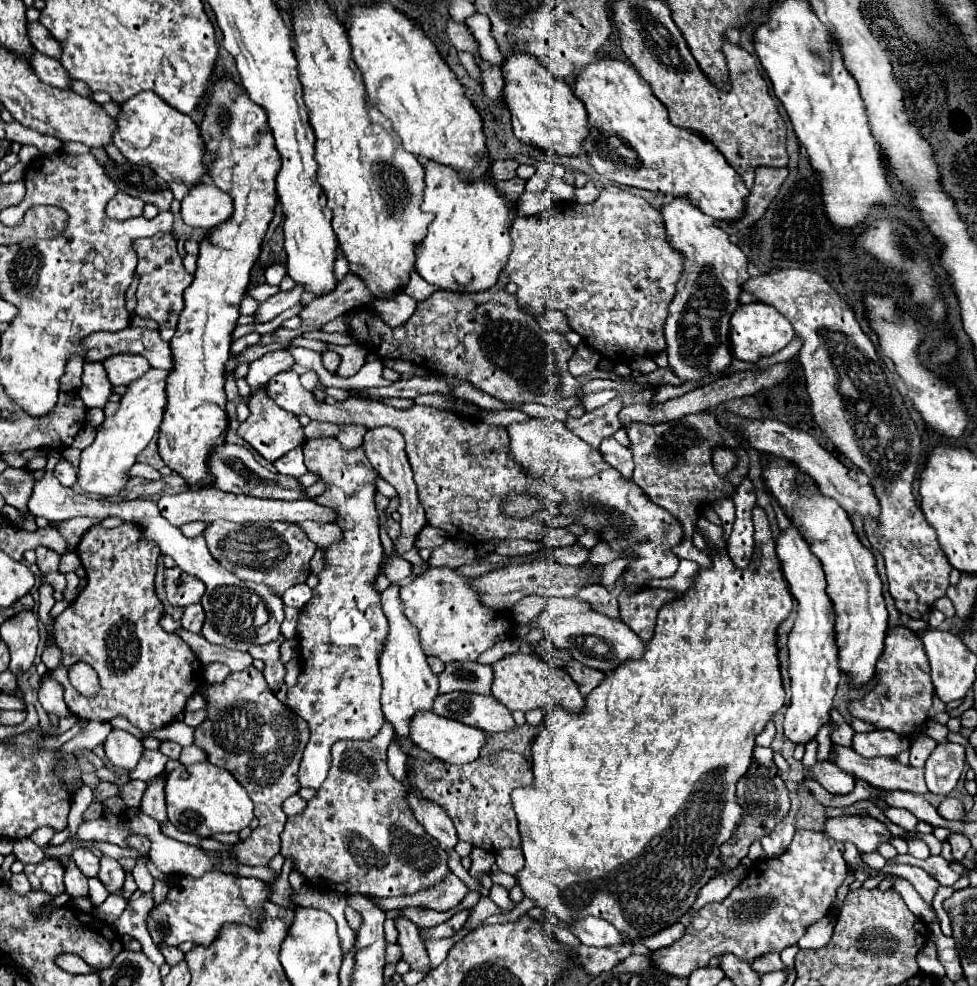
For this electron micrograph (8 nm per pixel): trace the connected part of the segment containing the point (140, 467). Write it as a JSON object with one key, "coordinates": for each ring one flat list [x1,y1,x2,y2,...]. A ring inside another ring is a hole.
{"coordinates":[[134,464,134,468,130,470,130,476,142,476,148,480,160,480,162,478,162,474,148,464]]}

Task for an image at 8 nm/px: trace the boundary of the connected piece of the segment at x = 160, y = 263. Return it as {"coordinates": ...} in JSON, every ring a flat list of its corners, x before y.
{"coordinates":[[156,234,152,238,140,238,134,242,138,252,138,266,136,272,140,274,140,284,136,290,136,314,142,318,150,318,160,324,160,328,176,328,178,316,184,308,182,292,190,286,192,274,184,270,182,258,176,250,176,238,170,234]]}

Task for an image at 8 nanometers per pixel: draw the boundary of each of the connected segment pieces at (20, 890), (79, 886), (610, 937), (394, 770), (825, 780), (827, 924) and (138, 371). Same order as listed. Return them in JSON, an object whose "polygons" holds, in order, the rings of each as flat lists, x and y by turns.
{"polygons":[[[14,874,12,878,10,878,10,888,16,892,16,894,26,894,28,890,30,890,30,882,28,882,28,878,24,876,24,874]],[[60,858,60,860,66,868,64,884,66,884,66,892,70,894,70,898,86,898,88,896,88,878,78,870,78,866,74,866,74,862,70,858]],[[584,918,584,920,576,920,570,928,574,932,574,936,578,936,578,940,584,946,614,946,618,942,624,942,622,934,606,920,600,918]],[[392,742,388,746,388,770,398,782,404,782,404,778,406,778,406,758,408,756,400,750,400,746,396,742]],[[830,760,816,762,806,774,812,776,812,780,816,780,820,786,824,786,832,794,848,794,854,788,854,778,850,774,842,772]],[[830,914,824,920,814,922,814,926,810,926,806,930,806,934,798,940,798,946,800,948,820,948,820,946,824,946,832,938,834,922,836,922,836,916,830,916]],[[118,354,106,358,102,364,108,372,108,380,112,382,112,386,136,382,138,378,142,378,142,374,146,374,146,370,150,370,146,358,140,358,138,354]]]}

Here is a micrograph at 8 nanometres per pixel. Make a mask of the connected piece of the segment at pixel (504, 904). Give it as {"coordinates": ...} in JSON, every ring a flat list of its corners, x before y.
{"coordinates":[[492,886,492,890,490,890,490,898,492,898,494,904,502,910,502,914,512,912,512,910,516,908,516,904,514,904,514,902,510,900,510,896,508,896,508,890,502,888,502,886]]}

